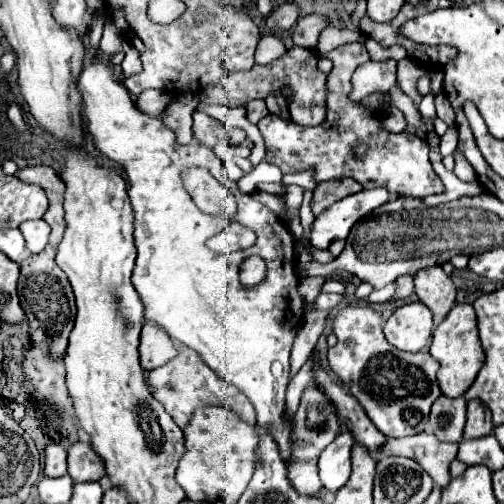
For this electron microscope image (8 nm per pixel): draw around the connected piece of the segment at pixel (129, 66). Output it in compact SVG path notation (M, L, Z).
M126 40L122 42L122 46L124 46L124 54L126 54L124 62L120 64L120 66L122 66L122 70L124 70L126 74L132 74L132 72L140 72L140 70L142 70L142 64L140 64L140 56L138 56L136 48L134 48L132 44L128 44Z

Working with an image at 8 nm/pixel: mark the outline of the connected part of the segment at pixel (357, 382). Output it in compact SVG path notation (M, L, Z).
M322 292L316 298L314 308L336 312L332 316L332 332L338 342L328 348L328 364L350 388L350 394L360 402L372 424L386 438L402 438L422 432L428 424L430 406L440 396L440 386L436 382L438 362L430 352L410 354L394 348L384 338L382 314L370 306L342 306L342 302L334 302L332 294Z

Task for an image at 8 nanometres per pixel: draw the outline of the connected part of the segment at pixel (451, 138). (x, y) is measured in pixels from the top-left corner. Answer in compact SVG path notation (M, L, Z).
M448 128L446 134L440 138L440 154L442 156L454 154L456 144L458 144L458 132L456 132L456 128Z

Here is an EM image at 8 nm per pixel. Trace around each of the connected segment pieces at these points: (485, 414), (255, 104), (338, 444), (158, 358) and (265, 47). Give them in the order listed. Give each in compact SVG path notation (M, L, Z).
M470 400L468 402L468 420L464 426L464 438L480 438L490 434L494 428L492 420L490 420L490 412L488 408L480 402L480 400Z
M250 100L250 102L246 104L246 118L248 118L248 122L256 124L256 122L262 120L266 114L268 114L268 108L266 108L266 102L264 102L264 100Z
M342 432L320 454L318 470L320 470L320 480L322 480L322 484L324 484L326 490L336 492L338 488L342 488L348 482L352 446L354 446L352 434L350 432Z
M146 322L140 334L140 362L144 370L154 370L168 364L178 352L176 342L156 324Z
M260 36L256 46L256 64L270 64L286 52L284 44L276 36Z

